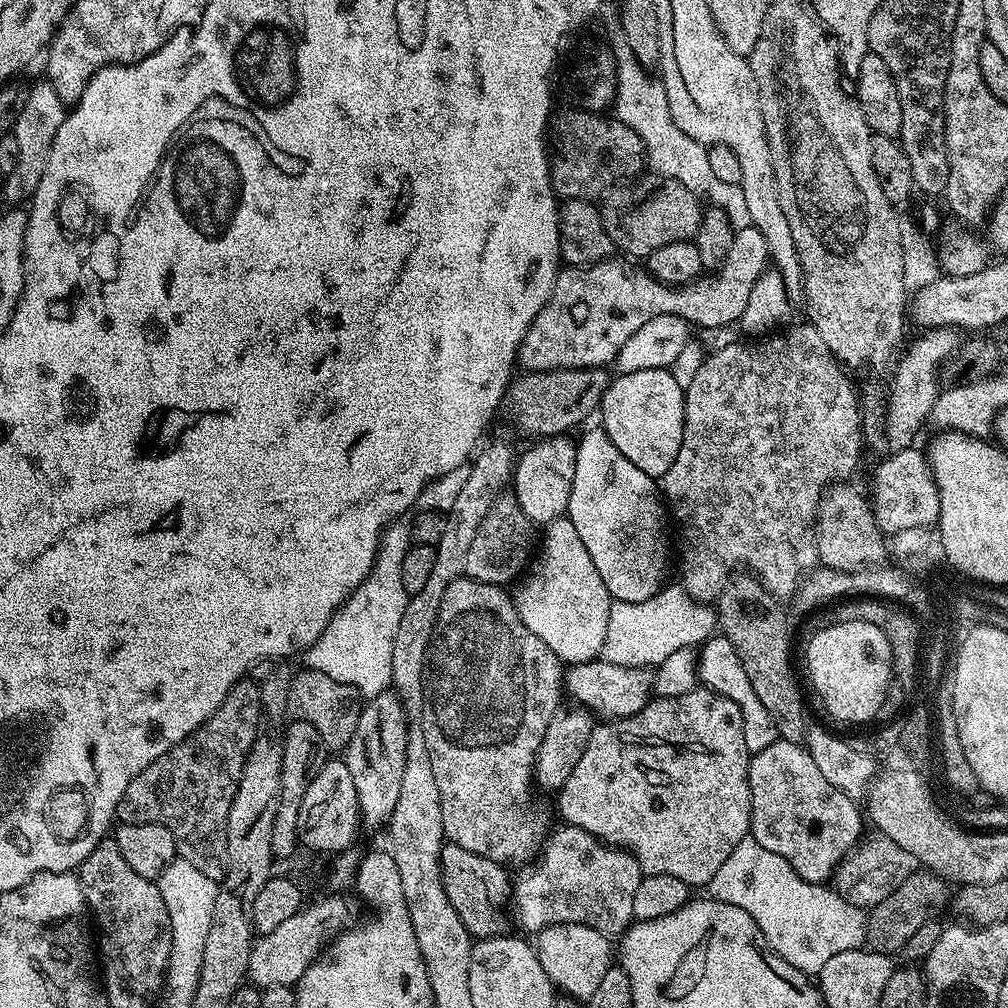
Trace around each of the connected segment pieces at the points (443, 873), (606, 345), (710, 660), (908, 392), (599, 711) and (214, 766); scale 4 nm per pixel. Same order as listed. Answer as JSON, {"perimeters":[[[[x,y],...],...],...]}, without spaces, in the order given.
{"perimeters":[[[[445,843],[440,850],[440,878],[450,900],[450,906],[458,910],[458,918],[466,926],[473,938],[487,938],[497,935],[500,928],[500,907],[505,907],[510,896],[510,876],[507,876],[505,865],[495,864],[490,858],[470,854],[462,846]]],[[[751,226],[735,230],[730,254],[720,264],[718,274],[713,280],[697,278],[690,284],[669,286],[649,276],[647,271],[631,268],[617,258],[600,260],[597,264],[584,266],[564,266],[556,275],[548,304],[538,310],[534,322],[528,327],[528,333],[520,343],[518,364],[528,372],[549,372],[559,368],[603,368],[611,365],[616,356],[630,342],[634,330],[646,326],[650,318],[662,314],[674,314],[682,318],[689,326],[696,324],[700,328],[720,328],[723,324],[735,325],[750,299],[750,292],[764,272],[769,271],[770,257],[766,238]]],[[[715,634],[705,640],[698,648],[698,680],[703,687],[712,692],[722,694],[722,698],[730,698],[738,710],[742,710],[742,734],[746,738],[746,750],[755,754],[766,750],[778,739],[774,718],[770,718],[766,706],[754,694],[754,686],[750,686],[750,678],[746,675],[746,669],[742,667],[742,661],[738,659],[738,650],[730,646],[730,642],[723,634]]],[[[951,326],[930,328],[919,334],[921,336],[912,345],[907,345],[908,353],[906,348],[891,373],[892,385],[888,388],[888,396],[886,395],[884,435],[886,444],[892,450],[909,447],[924,420],[926,422],[931,417],[934,402],[942,391],[942,365],[956,355],[962,344],[961,338],[956,337],[959,336],[957,329]]],[[[602,658],[586,663],[571,665],[562,681],[565,693],[568,693],[581,707],[604,720],[633,716],[645,707],[652,690],[652,672],[645,668],[622,667],[608,663]]],[[[252,682],[233,684],[222,704],[208,716],[201,728],[190,733],[180,744],[169,748],[166,754],[162,754],[162,758],[150,762],[146,770],[142,770],[132,779],[118,802],[115,819],[120,824],[166,826],[176,843],[179,859],[190,862],[194,870],[202,870],[206,878],[217,882],[223,880],[224,869],[228,866],[226,822],[230,814],[230,802],[244,769],[244,759],[248,757],[252,743],[261,731],[260,720],[262,721],[262,713],[257,685]]]]}

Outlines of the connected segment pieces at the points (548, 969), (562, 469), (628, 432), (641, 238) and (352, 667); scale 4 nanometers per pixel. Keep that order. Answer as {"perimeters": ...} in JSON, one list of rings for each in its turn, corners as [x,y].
{"perimeters":[[[[574,923],[546,927],[537,933],[534,940],[539,964],[552,984],[567,997],[582,1002],[593,996],[606,970],[612,966],[610,944],[611,939],[603,932]]],[[[567,435],[540,438],[533,448],[519,453],[514,464],[514,475],[510,481],[514,489],[516,504],[529,522],[536,526],[549,524],[568,511],[568,498],[571,490],[571,480],[574,478],[576,445],[568,441]]],[[[669,369],[620,372],[609,383],[600,399],[599,423],[618,448],[638,469],[651,478],[662,478],[674,464],[684,429],[684,389],[671,376]]],[[[661,179],[647,188],[640,184],[629,192],[620,192],[613,200],[605,199],[600,208],[604,229],[613,245],[632,256],[646,258],[658,246],[670,246],[670,242],[692,240],[700,230],[702,215],[698,197],[676,181]]],[[[397,518],[380,533],[380,549],[367,578],[351,592],[338,611],[332,613],[320,637],[307,649],[307,667],[321,672],[334,682],[371,698],[389,691],[392,682],[390,649],[394,647],[394,633],[402,622],[409,594],[402,586],[402,560],[413,546],[410,523]]]]}

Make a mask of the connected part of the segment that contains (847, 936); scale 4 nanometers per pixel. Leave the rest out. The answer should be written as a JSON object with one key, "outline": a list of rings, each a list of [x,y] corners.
{"outline":[[[750,834],[718,866],[710,891],[711,899],[746,910],[758,930],[762,930],[768,947],[805,974],[818,974],[826,961],[834,958],[834,954],[842,954],[842,950],[865,947],[868,935],[865,909],[846,902],[827,883],[806,882],[796,875],[786,858],[778,858],[778,854],[766,850]]]}

